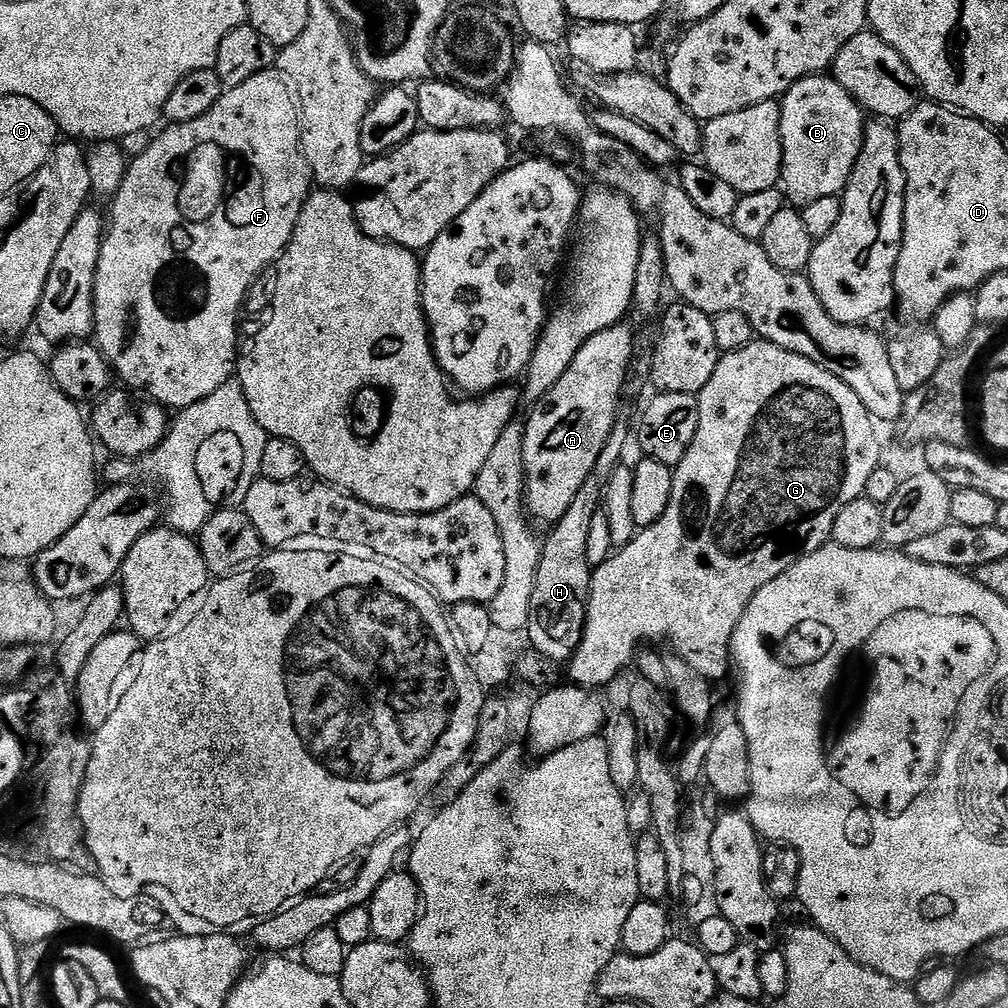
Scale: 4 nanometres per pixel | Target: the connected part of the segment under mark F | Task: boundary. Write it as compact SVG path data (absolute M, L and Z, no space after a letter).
M275 67L254 74L254 78L242 82L242 86L234 86L224 91L218 102L214 102L214 106L210 106L210 110L202 114L202 118L194 118L194 122L182 122L165 129L136 161L133 159L127 165L125 180L110 200L112 220L110 216L110 227L100 246L94 282L94 343L112 365L113 373L119 379L121 376L129 384L129 389L137 388L138 391L145 392L148 395L146 397L168 410L183 410L194 406L194 402L202 402L202 398L214 394L218 386L233 379L236 370L236 325L240 307L248 298L251 280L277 263L287 248L296 229L300 211L310 195L310 169L307 160L304 159L304 149L300 146L297 97L289 81Z

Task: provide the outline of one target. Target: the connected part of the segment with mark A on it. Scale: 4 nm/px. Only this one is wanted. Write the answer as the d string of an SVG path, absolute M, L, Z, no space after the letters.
M628 322L616 324L613 328L594 334L574 354L574 362L562 378L544 395L538 403L531 405L528 420L524 424L524 502L526 511L533 521L545 520L552 526L560 520L569 509L574 496L582 489L586 478L594 470L620 411L620 395L625 395L629 369L632 366L636 351L636 336Z

